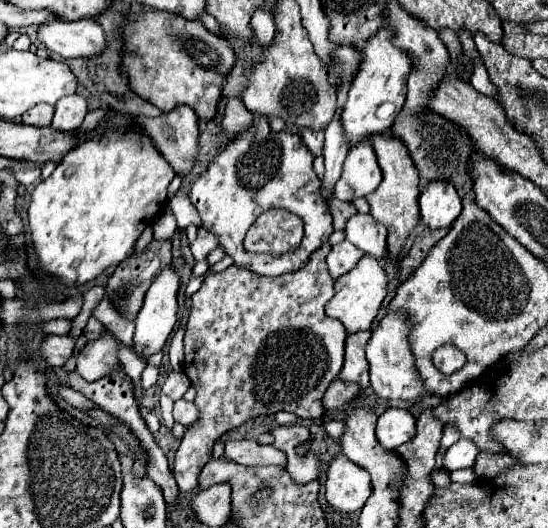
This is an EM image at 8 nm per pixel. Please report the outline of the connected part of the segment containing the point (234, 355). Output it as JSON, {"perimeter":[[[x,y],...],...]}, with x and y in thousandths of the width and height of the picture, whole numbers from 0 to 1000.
{"perimeter":[[[588,464],[562,487],[555,509],[515,517],[507,525],[478,525],[420,502],[405,517],[376,521],[372,540],[350,559],[350,589],[336,634],[336,706],[358,737],[358,771],[365,790],[343,809],[321,854],[321,915],[328,930],[361,922],[361,900],[380,877],[391,839],[420,813],[438,809],[453,794],[526,778],[547,794],[577,794],[591,782],[588,748],[617,714],[628,688],[631,623],[620,608],[591,593],[595,574],[609,563],[609,528],[595,509],[595,483],[606,464]]]}

